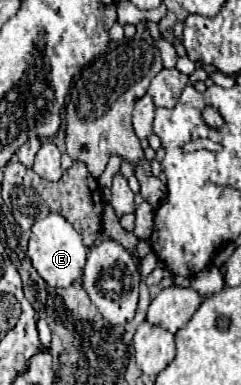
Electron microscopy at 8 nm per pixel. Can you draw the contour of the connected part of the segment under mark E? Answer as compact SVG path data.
M49 214L41 220L37 220L31 226L31 238L29 238L29 250L27 256L31 258L33 268L39 272L39 276L55 288L67 288L75 280L81 278L87 248L81 242L79 232L61 216L61 214Z

